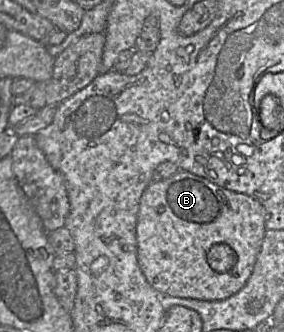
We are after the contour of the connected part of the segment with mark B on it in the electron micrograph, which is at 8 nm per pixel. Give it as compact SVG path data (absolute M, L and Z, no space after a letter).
M179 170L165 180L152 181L141 196L136 227L139 266L149 284L169 296L224 300L242 289L251 276L267 230L266 220L267 210L255 198Z

